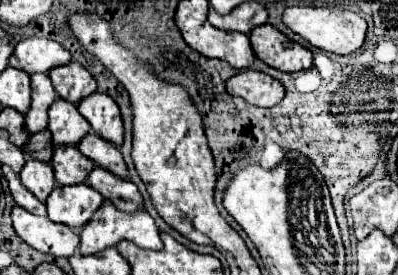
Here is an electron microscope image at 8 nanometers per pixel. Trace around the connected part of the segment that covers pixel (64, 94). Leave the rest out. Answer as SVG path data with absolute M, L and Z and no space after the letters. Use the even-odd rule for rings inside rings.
M76 62L54 68L50 72L50 80L58 96L72 104L78 104L80 100L96 92L96 80L82 64L76 64Z

